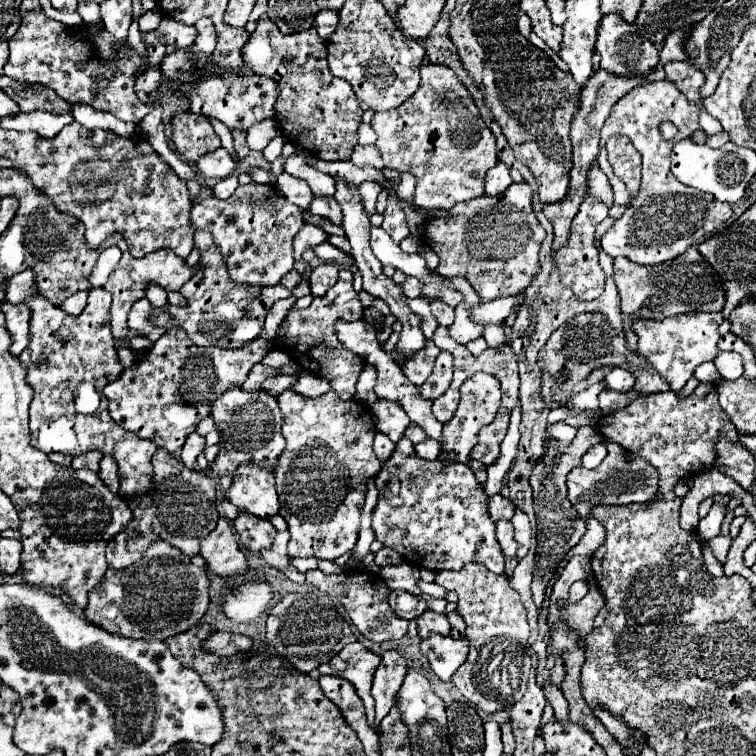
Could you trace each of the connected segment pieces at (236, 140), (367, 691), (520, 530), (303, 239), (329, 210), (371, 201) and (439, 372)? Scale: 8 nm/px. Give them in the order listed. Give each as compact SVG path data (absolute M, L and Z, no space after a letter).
M231 129L231 135L233 135L233 147L235 147L235 153L239 159L245 159L249 155L249 147L247 147L247 141L245 141L245 131L241 129Z
M355 641L351 645L345 645L329 663L319 667L323 675L337 675L341 679L347 679L357 689L357 695L365 705L369 725L373 725L373 717L375 717L371 683L379 667L379 661L381 661L379 655L367 651L359 641Z
M517 509L513 519L511 519L513 527L515 527L515 541L519 543L519 549L517 549L517 559L523 559L529 551L529 539L531 539L531 525L529 525L529 519L527 515Z
M303 225L303 229L295 235L295 259L299 261L301 259L301 253L309 247L315 247L319 243L323 243L329 235L321 229L321 227L315 227L315 225Z
M315 197L309 211L313 215L321 215L321 217L329 219L333 225L341 227L341 223L343 223L343 219L341 219L341 207L337 205L337 201L333 197Z
M365 181L359 185L359 193L361 193L361 199L363 199L363 205L367 209L369 215L375 213L375 203L377 203L377 195L381 193L381 185L375 183L375 181Z
M441 351L435 361L433 373L419 387L419 391L425 399L437 399L439 395L443 395L449 389L451 379L453 379L453 355L449 351Z

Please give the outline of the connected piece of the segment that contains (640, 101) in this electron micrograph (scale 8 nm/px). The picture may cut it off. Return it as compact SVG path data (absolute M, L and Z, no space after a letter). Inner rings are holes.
M671 81L645 83L641 87L635 87L615 103L609 119L605 121L605 127L601 129L601 149L597 157L599 167L603 173L613 173L607 161L605 143L611 135L621 133L627 135L637 147L637 151L643 155L643 179L639 195L633 199L631 205L627 205L621 219L617 219L601 239L601 247L607 255L627 257L629 261L639 265L657 265L675 259L677 255L685 253L687 247L703 243L705 239L717 235L725 227L727 219L733 215L731 205L717 201L709 193L685 187L681 181L675 179L675 175L669 169L669 155L673 151L673 145L685 137L691 137L695 133L695 125L697 103L689 103ZM663 121L669 121L679 129L679 133L673 139L661 137L659 125Z

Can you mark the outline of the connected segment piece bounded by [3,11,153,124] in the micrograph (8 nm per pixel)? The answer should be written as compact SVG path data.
M27 11L21 27L13 39L9 39L9 51L11 55L3 69L7 77L45 85L71 105L85 103L135 124L153 110L153 106L142 103L134 91L135 75L149 69L149 59L141 57L127 41L115 41L103 23L73 29L49 19L43 11Z

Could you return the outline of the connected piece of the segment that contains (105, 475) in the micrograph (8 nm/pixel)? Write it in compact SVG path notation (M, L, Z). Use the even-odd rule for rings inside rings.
M103 455L101 459L101 467L99 467L99 479L103 483L107 483L109 491L119 495L119 475L117 475L117 461L111 455Z

